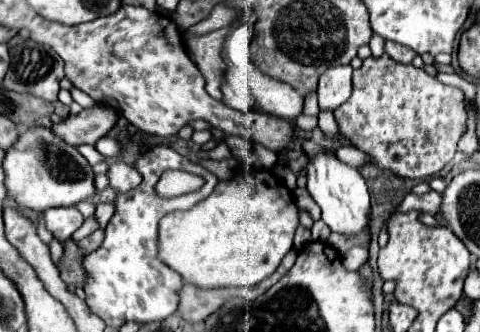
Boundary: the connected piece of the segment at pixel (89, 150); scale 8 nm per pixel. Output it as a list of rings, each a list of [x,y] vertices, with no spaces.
[[[79,145],[77,149],[79,149],[79,153],[81,153],[81,155],[91,163],[91,165],[103,161],[103,155],[101,155],[93,145]]]

